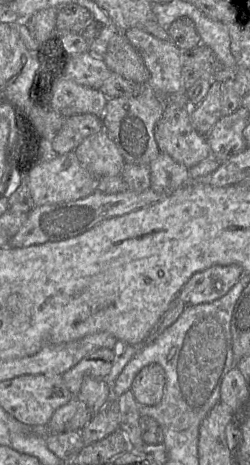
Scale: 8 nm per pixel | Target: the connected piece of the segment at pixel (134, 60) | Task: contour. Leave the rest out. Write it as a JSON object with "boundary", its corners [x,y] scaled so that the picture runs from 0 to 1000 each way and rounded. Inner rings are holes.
{"boundary":[[[488,67],[436,86],[412,129],[444,155],[540,178],[580,181],[600,166],[568,123]]]}

